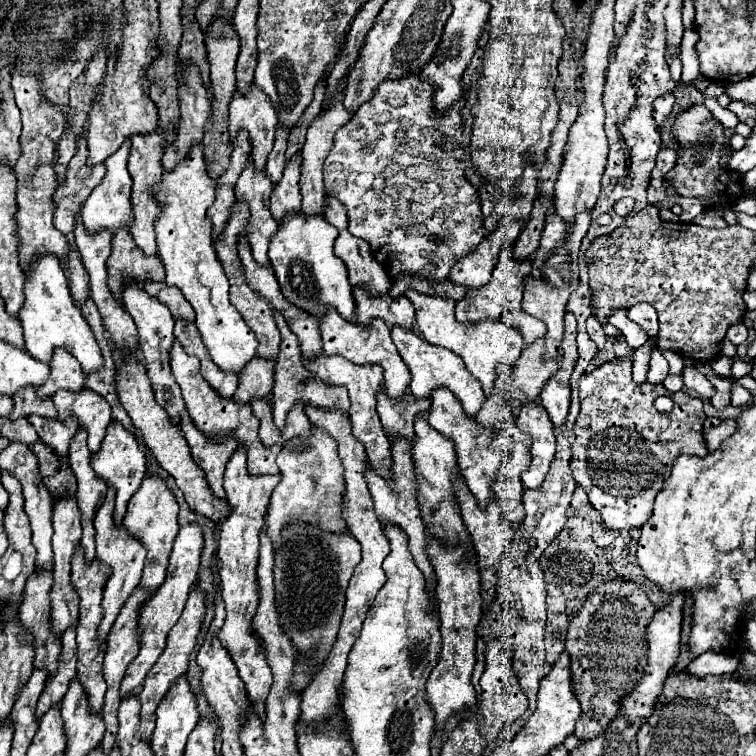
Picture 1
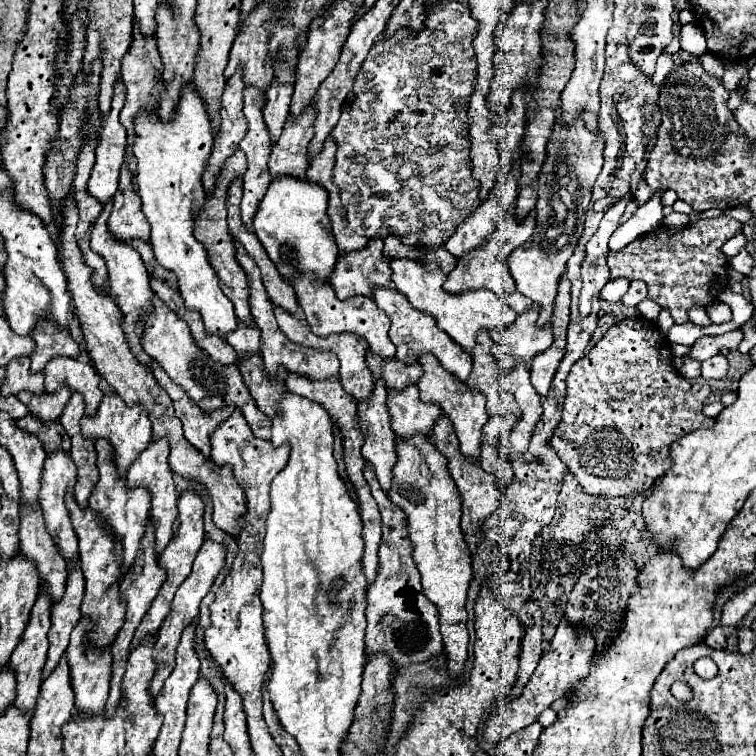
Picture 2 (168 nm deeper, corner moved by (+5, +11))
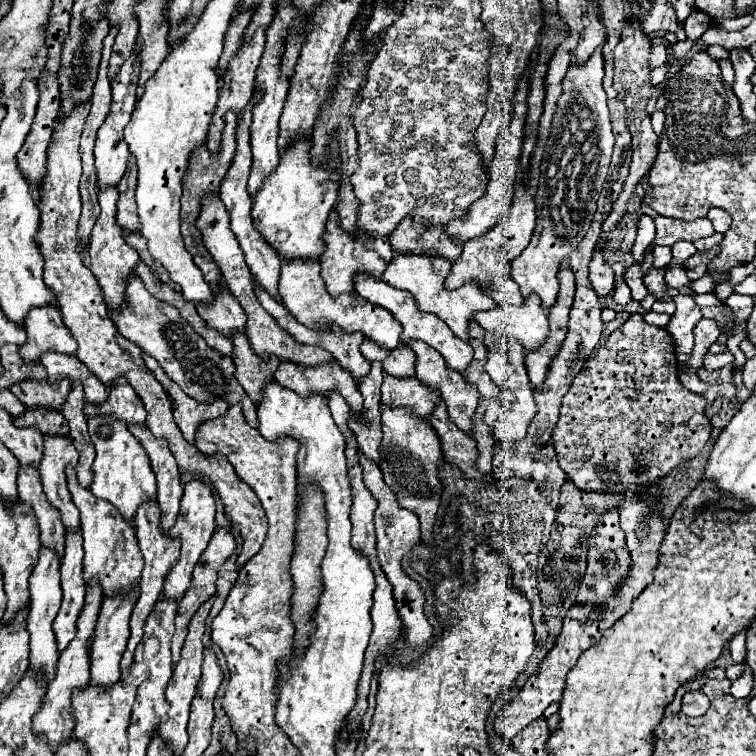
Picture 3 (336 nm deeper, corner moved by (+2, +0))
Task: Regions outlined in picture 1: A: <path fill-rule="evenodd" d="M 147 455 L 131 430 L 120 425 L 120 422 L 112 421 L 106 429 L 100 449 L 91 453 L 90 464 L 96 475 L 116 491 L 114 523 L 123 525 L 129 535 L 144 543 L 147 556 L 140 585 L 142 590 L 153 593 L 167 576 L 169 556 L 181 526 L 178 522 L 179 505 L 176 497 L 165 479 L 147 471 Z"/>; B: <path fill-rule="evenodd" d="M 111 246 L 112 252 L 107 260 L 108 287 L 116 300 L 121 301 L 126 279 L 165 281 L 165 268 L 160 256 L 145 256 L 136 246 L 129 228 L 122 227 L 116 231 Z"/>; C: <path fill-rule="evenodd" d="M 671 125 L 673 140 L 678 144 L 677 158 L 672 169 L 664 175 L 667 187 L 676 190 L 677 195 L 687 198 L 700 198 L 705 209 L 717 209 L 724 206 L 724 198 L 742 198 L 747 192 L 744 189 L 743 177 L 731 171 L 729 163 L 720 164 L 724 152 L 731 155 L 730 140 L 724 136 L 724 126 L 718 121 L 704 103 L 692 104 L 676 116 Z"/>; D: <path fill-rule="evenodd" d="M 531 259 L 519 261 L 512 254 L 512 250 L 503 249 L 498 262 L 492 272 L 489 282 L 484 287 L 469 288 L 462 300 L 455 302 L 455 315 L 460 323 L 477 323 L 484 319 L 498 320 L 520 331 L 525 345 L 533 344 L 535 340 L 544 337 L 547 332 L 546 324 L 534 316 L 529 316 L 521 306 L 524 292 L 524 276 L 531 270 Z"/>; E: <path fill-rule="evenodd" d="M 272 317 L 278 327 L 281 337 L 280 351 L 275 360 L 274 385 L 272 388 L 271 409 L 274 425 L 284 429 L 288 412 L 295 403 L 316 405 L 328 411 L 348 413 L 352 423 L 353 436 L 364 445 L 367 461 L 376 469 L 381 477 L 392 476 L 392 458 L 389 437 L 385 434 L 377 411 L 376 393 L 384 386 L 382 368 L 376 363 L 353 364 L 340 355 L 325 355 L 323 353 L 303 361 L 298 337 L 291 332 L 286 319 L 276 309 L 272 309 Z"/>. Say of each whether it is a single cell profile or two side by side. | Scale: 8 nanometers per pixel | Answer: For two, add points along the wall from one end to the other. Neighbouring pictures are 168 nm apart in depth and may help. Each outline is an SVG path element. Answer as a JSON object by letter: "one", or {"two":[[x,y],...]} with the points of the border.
{"A":{"two":[[147,471],[127,501],[121,524]]},"B":"one","C":"one","D":"one","E":{"two":[[303,361],[310,371],[325,382],[346,389],[350,400],[348,412]]}}

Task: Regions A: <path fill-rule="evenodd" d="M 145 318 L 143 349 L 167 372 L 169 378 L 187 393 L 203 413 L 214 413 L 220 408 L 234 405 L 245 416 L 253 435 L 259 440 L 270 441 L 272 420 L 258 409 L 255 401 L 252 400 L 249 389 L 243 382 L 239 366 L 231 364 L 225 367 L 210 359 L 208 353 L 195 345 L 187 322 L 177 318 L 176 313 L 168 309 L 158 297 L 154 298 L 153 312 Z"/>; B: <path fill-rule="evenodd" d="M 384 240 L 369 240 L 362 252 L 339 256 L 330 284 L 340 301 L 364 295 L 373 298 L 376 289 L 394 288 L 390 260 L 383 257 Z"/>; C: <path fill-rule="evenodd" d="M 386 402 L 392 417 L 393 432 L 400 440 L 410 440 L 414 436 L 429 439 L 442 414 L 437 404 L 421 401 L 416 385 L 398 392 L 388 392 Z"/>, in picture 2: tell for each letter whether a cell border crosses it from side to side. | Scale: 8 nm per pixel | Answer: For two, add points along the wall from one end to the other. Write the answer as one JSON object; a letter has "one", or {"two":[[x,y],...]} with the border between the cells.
{"A":"one","B":"one","C":"one"}

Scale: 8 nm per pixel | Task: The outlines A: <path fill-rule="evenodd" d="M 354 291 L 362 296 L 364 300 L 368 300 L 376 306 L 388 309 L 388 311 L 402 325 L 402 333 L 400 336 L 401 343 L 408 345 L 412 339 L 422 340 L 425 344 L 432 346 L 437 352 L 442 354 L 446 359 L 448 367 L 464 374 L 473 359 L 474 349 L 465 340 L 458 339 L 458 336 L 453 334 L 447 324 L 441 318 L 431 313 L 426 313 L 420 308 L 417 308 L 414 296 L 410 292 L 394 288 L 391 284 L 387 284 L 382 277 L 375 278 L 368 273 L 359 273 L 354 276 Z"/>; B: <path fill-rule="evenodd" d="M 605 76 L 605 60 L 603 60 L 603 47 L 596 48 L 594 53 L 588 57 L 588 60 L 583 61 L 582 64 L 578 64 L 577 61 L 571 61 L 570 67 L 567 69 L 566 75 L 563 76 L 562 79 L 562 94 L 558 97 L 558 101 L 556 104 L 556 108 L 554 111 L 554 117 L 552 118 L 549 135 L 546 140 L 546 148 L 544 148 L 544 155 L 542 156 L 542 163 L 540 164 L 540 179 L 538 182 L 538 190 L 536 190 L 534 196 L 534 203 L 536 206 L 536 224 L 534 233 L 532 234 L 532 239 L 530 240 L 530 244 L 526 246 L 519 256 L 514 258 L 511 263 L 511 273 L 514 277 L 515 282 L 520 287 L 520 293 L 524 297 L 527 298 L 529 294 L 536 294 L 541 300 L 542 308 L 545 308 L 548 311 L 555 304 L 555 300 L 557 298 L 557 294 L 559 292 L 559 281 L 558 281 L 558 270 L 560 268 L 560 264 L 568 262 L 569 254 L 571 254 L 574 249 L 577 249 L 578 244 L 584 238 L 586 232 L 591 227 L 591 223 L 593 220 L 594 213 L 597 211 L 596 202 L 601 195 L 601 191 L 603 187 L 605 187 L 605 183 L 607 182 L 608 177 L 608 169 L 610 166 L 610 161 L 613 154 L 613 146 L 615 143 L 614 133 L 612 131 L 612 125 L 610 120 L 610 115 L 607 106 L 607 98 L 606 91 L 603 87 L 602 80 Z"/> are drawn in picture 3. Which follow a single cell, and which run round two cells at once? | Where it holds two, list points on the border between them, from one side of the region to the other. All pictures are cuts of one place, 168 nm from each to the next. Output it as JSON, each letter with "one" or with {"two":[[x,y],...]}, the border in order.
{"A":"one","B":"one"}

